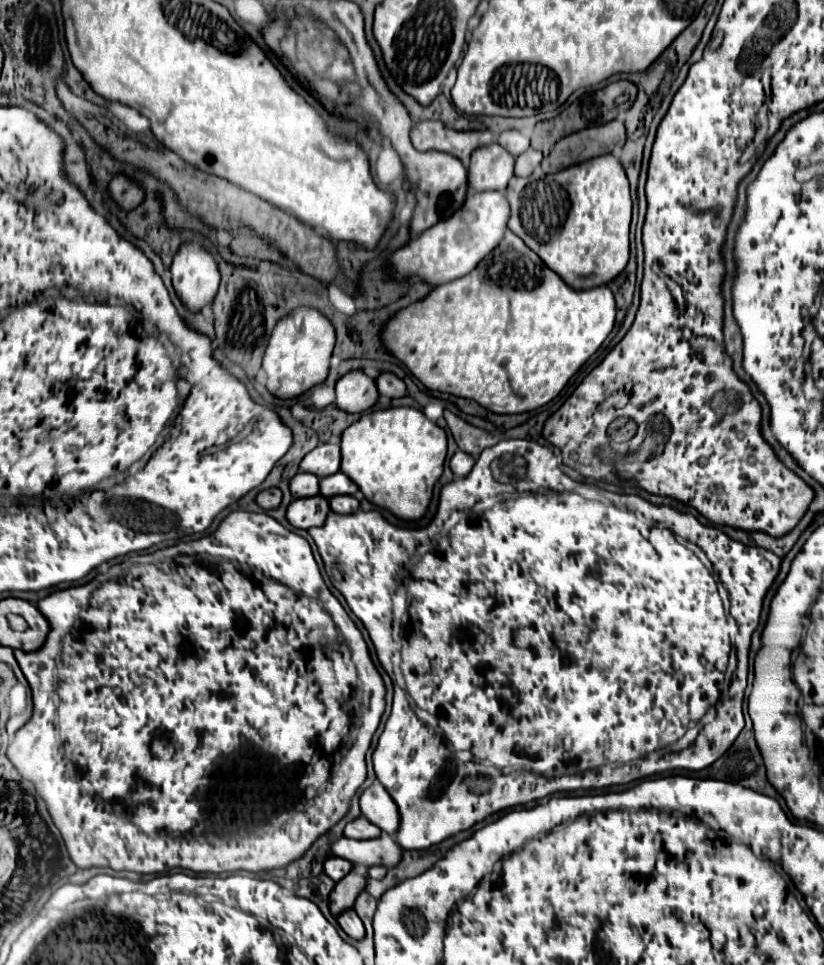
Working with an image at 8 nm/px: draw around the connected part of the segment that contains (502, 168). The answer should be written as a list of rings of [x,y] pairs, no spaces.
[[[498,143],[480,147],[472,153],[468,185],[474,191],[504,191],[514,175],[514,157]]]

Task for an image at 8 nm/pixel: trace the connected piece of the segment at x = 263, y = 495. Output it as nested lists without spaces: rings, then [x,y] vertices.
[[[272,487],[272,489],[266,489],[266,491],[260,491],[258,495],[256,495],[256,503],[262,507],[262,509],[276,509],[278,505],[280,505],[280,501],[282,501],[282,491],[280,489],[276,489],[276,487]]]

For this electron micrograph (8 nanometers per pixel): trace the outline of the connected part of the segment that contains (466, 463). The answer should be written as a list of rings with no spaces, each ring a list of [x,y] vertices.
[[[456,451],[456,453],[452,455],[452,459],[450,459],[450,469],[452,469],[454,475],[464,477],[464,475],[472,469],[474,463],[476,463],[476,461],[474,461],[468,453],[464,453],[464,451]]]

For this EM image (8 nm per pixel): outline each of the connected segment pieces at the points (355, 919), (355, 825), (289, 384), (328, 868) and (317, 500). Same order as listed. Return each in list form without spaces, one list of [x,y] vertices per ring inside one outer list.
[[[354,909],[344,911],[344,913],[338,917],[338,925],[342,927],[342,931],[344,931],[348,937],[352,937],[352,939],[356,939],[356,941],[362,941],[364,935],[366,935],[364,925],[362,925],[362,921],[360,921],[360,917],[356,915]]]
[[[358,817],[358,819],[354,819],[354,821],[350,821],[346,827],[344,827],[344,835],[346,837],[352,837],[352,839],[374,839],[374,837],[378,837],[382,831],[376,827],[376,825],[372,825],[366,817]]]
[[[296,307],[292,309],[292,313],[284,315],[276,323],[276,329],[272,331],[262,361],[262,369],[266,371],[268,391],[280,399],[290,399],[306,393],[314,385],[320,385],[328,375],[334,341],[336,341],[336,331],[330,319],[322,315],[318,309]]]
[[[330,855],[330,857],[324,861],[324,873],[326,873],[330,879],[334,879],[334,881],[344,879],[350,871],[352,871],[352,865],[350,865],[346,859],[340,859],[340,857]]]
[[[314,495],[304,499],[294,499],[288,507],[288,521],[292,527],[298,529],[312,529],[324,525],[328,513],[330,513],[328,499],[322,495]]]

